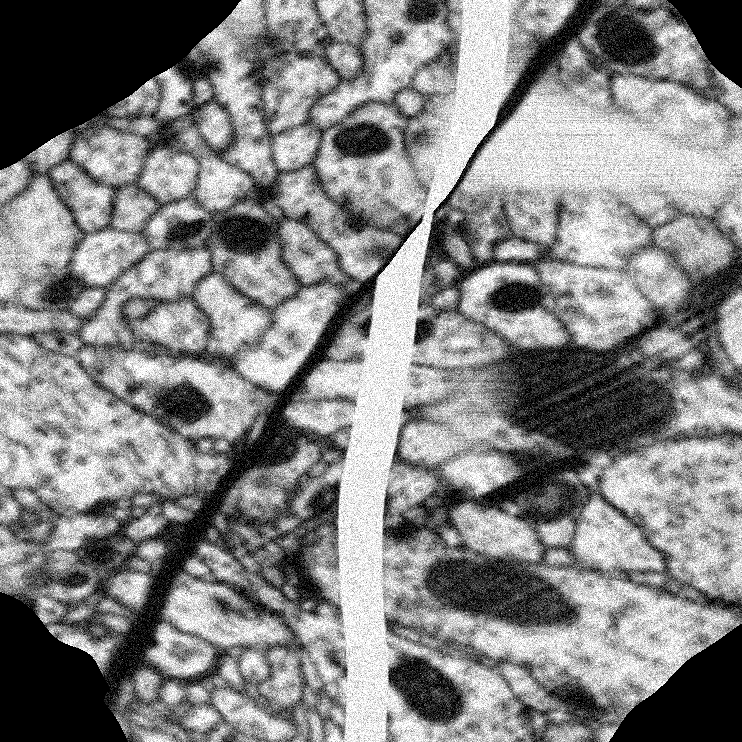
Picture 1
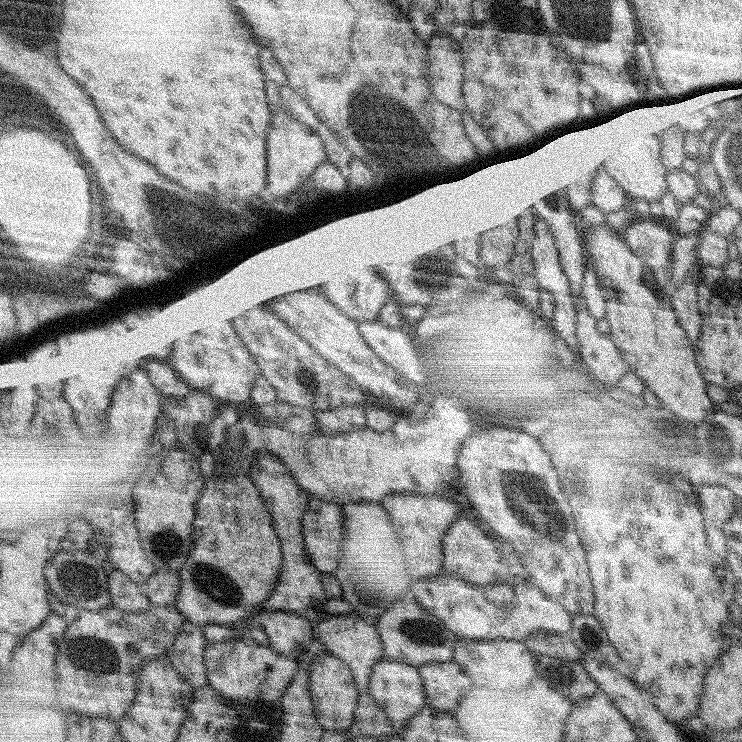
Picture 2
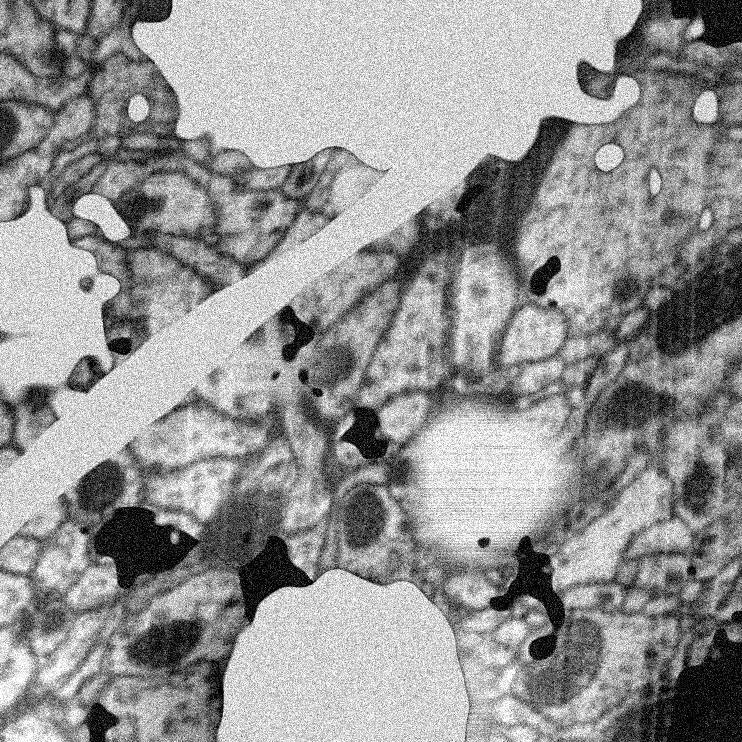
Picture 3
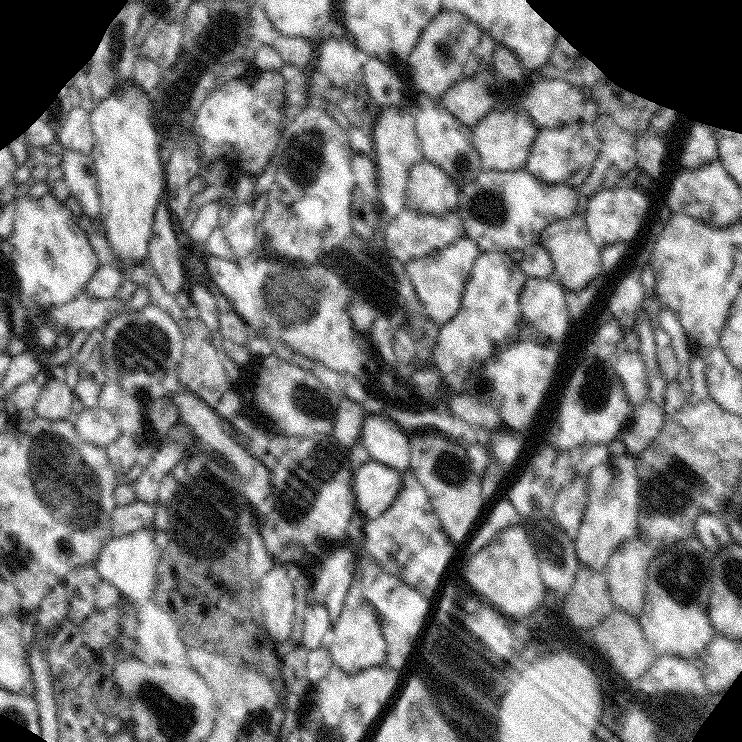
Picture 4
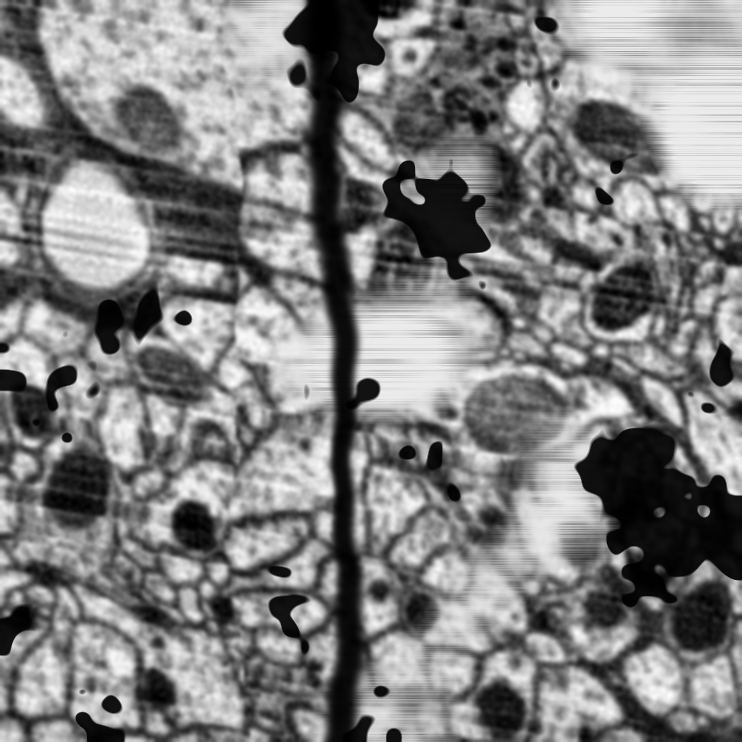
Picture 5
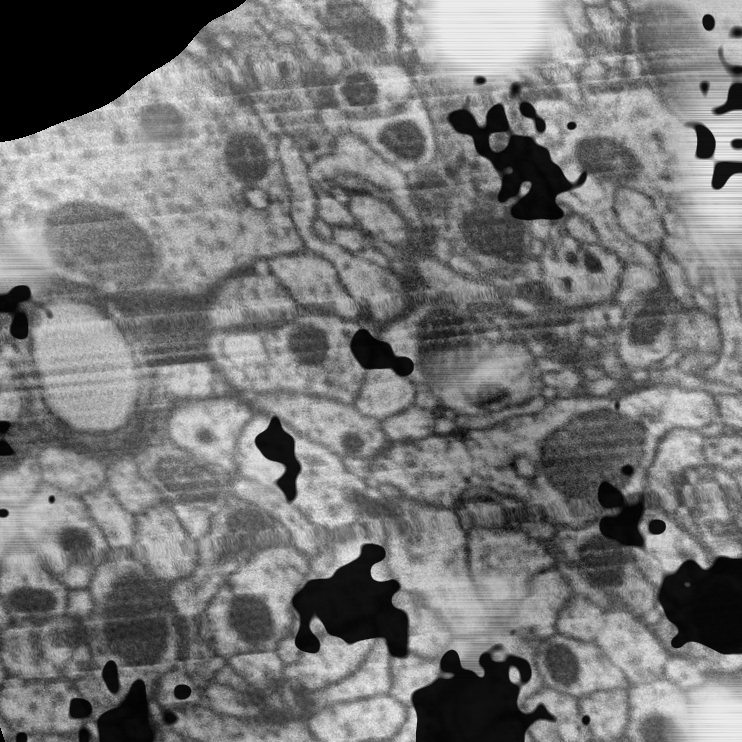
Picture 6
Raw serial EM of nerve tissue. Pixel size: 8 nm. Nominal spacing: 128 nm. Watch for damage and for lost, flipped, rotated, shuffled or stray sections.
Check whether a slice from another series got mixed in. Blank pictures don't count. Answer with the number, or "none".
none

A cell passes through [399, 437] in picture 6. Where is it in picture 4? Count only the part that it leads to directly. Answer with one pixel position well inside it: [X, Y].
[384, 440]

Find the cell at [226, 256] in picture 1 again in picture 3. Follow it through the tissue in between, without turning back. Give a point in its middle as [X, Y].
[194, 433]

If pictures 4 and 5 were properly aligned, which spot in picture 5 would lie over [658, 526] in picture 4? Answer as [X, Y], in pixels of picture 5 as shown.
[77, 443]

